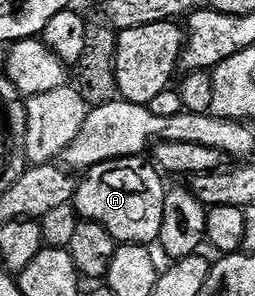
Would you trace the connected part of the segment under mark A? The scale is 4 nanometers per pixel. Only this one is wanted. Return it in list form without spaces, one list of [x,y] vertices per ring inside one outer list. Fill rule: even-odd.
[[[142,156],[116,158],[97,164],[79,179],[73,206],[82,220],[104,226],[119,245],[150,246],[157,241],[164,222],[164,198],[168,191],[165,182],[163,173],[149,159]]]

